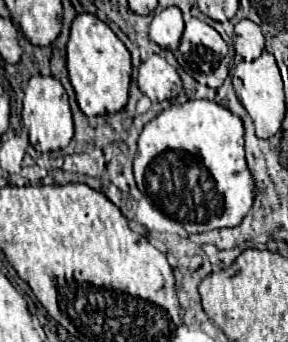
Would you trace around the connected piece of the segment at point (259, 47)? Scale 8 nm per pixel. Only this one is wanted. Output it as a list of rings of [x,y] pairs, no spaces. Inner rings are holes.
[[[243,19],[235,25],[233,31],[233,47],[235,51],[243,57],[243,59],[257,59],[263,53],[263,45],[265,45],[265,37],[259,29],[259,25],[255,25],[249,19]]]

